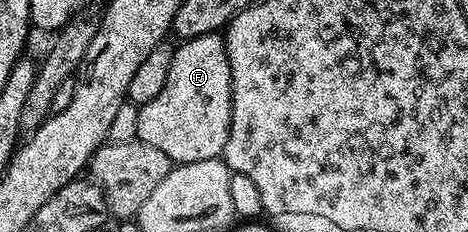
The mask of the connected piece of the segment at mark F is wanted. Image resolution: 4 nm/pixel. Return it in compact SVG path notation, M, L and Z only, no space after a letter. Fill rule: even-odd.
M208 32L184 41L180 47L171 58L167 86L151 102L140 105L137 139L163 150L174 165L216 160L224 153L233 109L231 66L225 41L218 33Z

